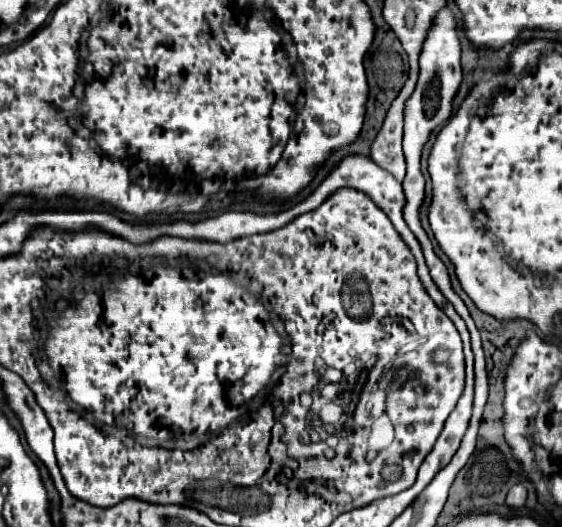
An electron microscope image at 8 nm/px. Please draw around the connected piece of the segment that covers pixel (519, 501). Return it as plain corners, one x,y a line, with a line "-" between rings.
515,484
506,497
506,505
512,509
523,508
527,499
527,490
521,484

